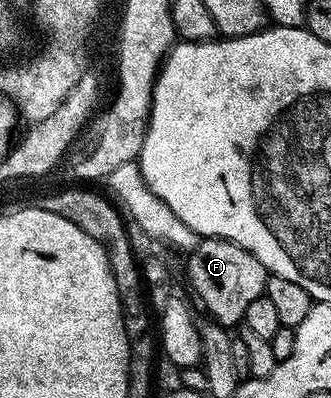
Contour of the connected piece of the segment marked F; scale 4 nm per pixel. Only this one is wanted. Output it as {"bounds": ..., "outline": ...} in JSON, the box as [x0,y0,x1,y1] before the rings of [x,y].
{"bounds":[186,238,269,326],"outline":[[[222,238],[214,239],[200,239],[199,245],[186,257],[187,280],[191,283],[196,298],[203,303],[203,308],[207,311],[204,313],[210,319],[224,326],[235,323],[238,325],[245,310],[249,310],[249,302],[266,293],[269,273],[252,252],[243,248],[242,243]]]}

